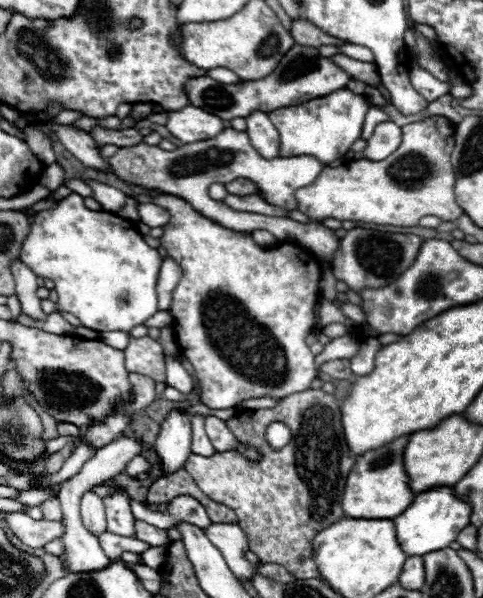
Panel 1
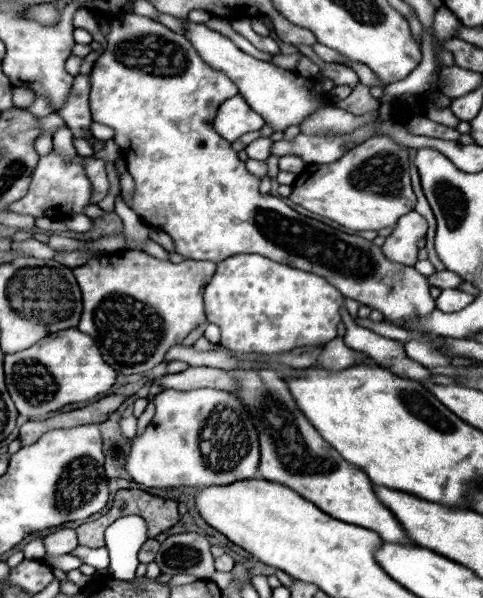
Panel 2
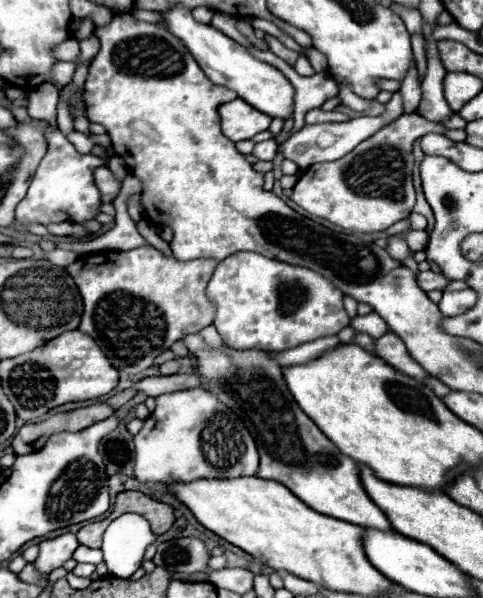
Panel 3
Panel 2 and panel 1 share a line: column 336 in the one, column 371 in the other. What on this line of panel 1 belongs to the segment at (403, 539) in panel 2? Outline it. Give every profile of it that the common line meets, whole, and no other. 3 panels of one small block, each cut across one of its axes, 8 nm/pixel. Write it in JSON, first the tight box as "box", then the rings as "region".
{"box":[342,436,414,520],"region":[[[400,436],[388,446],[366,452],[364,456],[356,458],[356,464],[348,476],[346,490],[342,496],[342,510],[348,518],[366,518],[366,520],[382,520],[382,518],[396,518],[400,516],[414,500],[414,494],[408,488],[408,478],[402,468],[402,452],[408,444],[410,436]]]}

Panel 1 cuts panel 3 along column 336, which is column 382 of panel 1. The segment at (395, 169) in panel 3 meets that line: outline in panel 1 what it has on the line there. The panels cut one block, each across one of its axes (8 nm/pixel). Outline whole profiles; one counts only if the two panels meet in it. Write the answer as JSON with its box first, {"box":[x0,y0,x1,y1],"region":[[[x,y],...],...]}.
{"box":[294,116,464,226],"region":[[[430,116],[420,122],[412,122],[402,126],[402,142],[400,146],[384,160],[372,162],[366,158],[350,160],[338,168],[324,168],[320,176],[304,188],[294,192],[298,210],[306,214],[310,220],[354,220],[368,224],[390,224],[390,226],[418,226],[424,216],[438,216],[444,222],[458,220],[464,210],[458,206],[454,196],[456,174],[450,164],[450,154],[454,148],[454,124],[446,116]]]}

